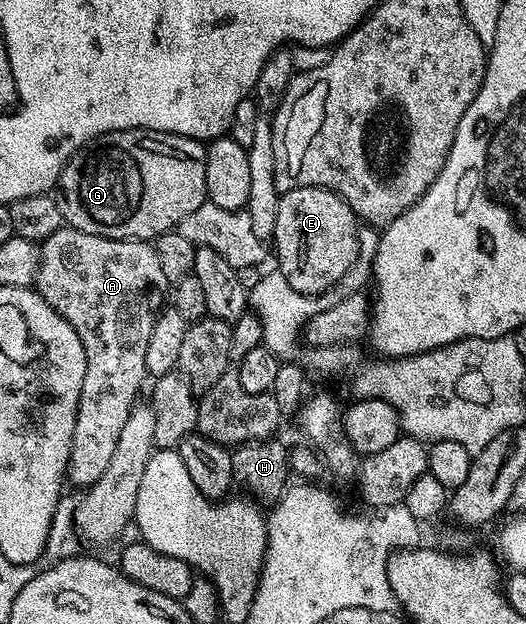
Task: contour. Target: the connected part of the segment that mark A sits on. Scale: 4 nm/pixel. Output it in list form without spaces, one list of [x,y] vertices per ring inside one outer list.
[[[58,227],[55,235],[51,235],[46,241],[40,242],[39,248],[41,251],[41,262],[37,268],[35,288],[40,293],[41,298],[54,311],[59,315],[63,315],[63,319],[67,319],[67,323],[71,323],[71,327],[75,327],[75,331],[83,343],[83,351],[87,355],[87,371],[83,375],[83,391],[79,395],[79,407],[77,408],[77,418],[75,419],[75,435],[71,439],[71,455],[69,456],[67,477],[70,482],[73,480],[75,484],[81,485],[80,487],[88,487],[96,483],[99,475],[103,475],[103,471],[107,471],[107,463],[111,463],[111,455],[115,451],[115,443],[119,443],[119,431],[123,431],[123,423],[127,423],[127,415],[138,400],[137,392],[140,391],[141,384],[147,381],[145,371],[147,342],[151,339],[151,327],[155,325],[157,314],[161,312],[166,304],[167,282],[163,275],[163,267],[159,267],[159,255],[156,248],[147,241],[112,241],[99,235],[87,235],[87,231]]]

